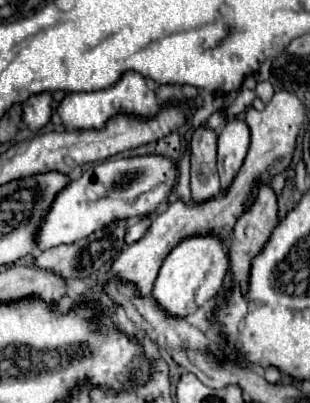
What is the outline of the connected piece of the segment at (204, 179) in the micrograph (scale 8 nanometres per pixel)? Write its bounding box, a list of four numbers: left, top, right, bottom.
[190,125,220,203]

